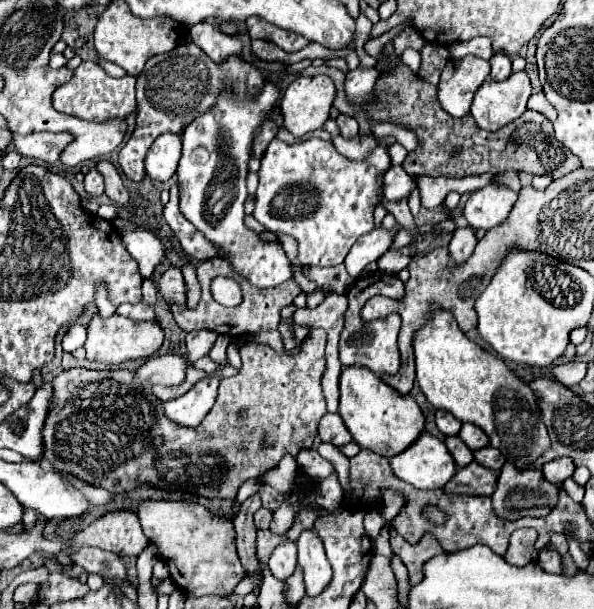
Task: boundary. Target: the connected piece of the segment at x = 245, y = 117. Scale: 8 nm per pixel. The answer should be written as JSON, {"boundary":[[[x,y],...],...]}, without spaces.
{"boundary":[[[226,80],[216,104],[206,114],[190,122],[182,132],[182,158],[178,164],[178,188],[182,214],[216,246],[224,248],[230,256],[228,262],[240,276],[246,276],[258,288],[278,286],[294,276],[292,264],[280,242],[266,242],[254,230],[244,226],[244,200],[248,162],[252,158],[254,136],[260,132],[264,120],[272,116],[278,104],[280,90],[274,82],[266,80],[262,92],[248,98],[234,94],[232,82]]]}

